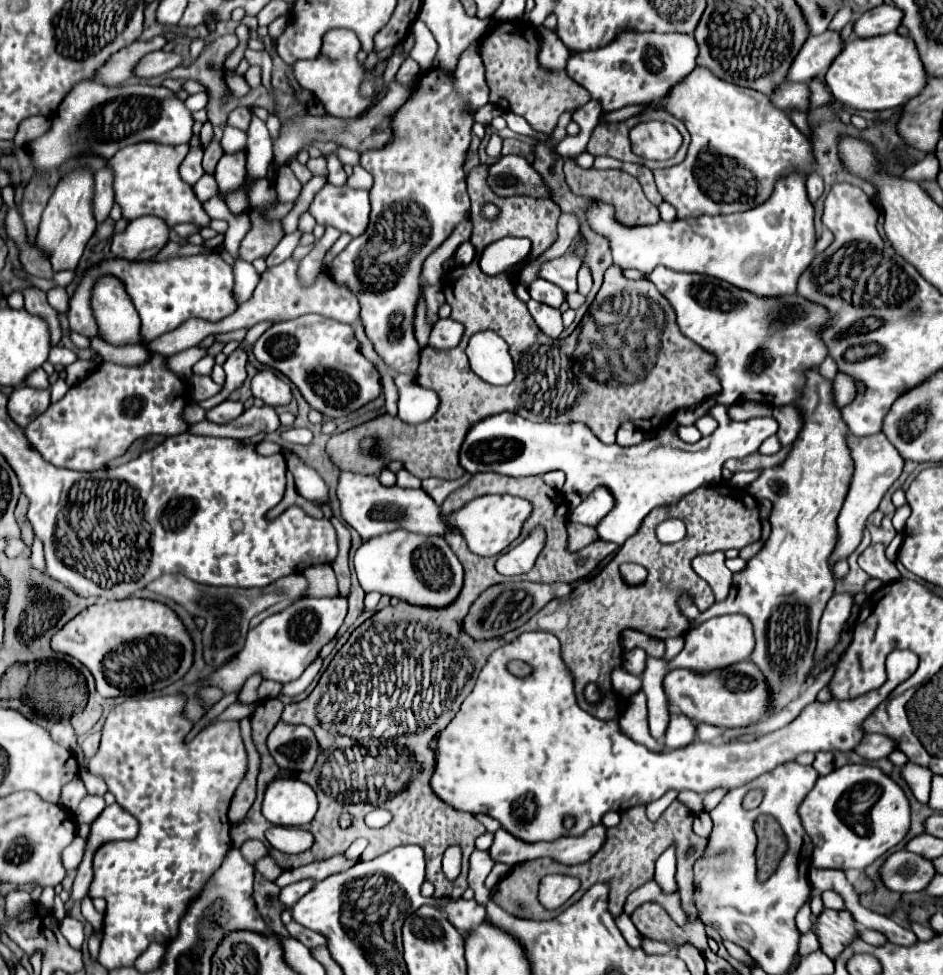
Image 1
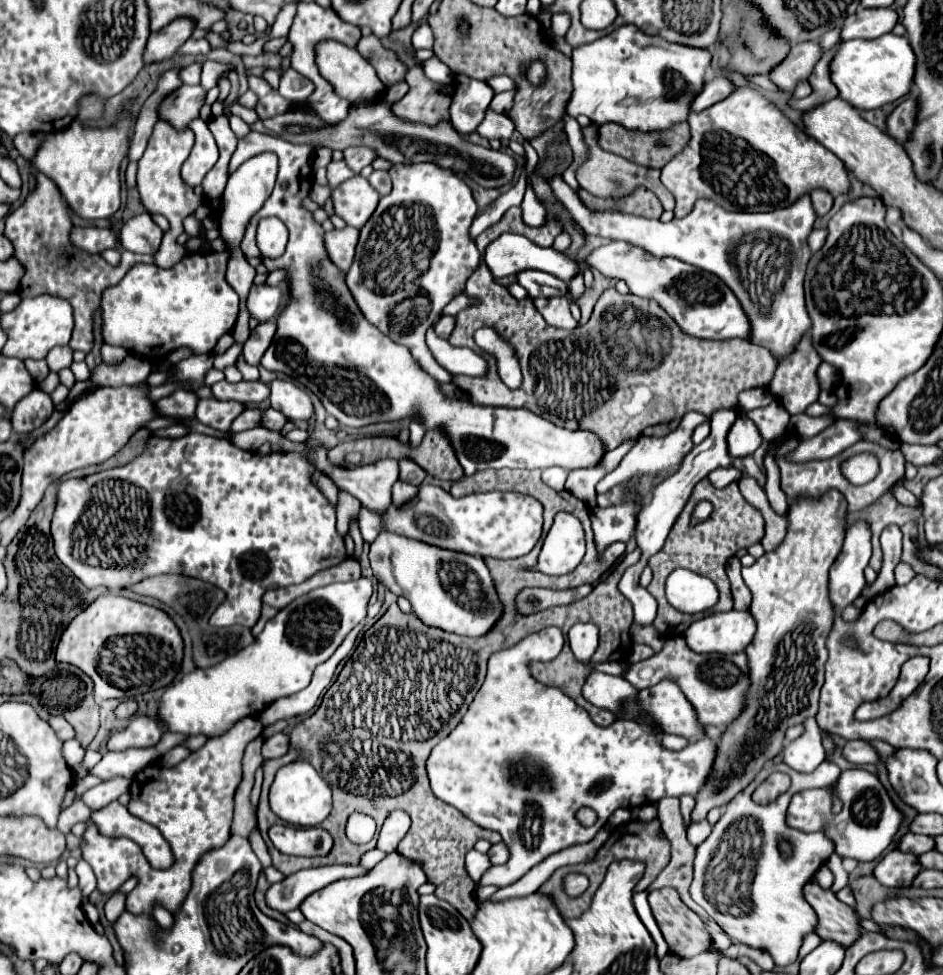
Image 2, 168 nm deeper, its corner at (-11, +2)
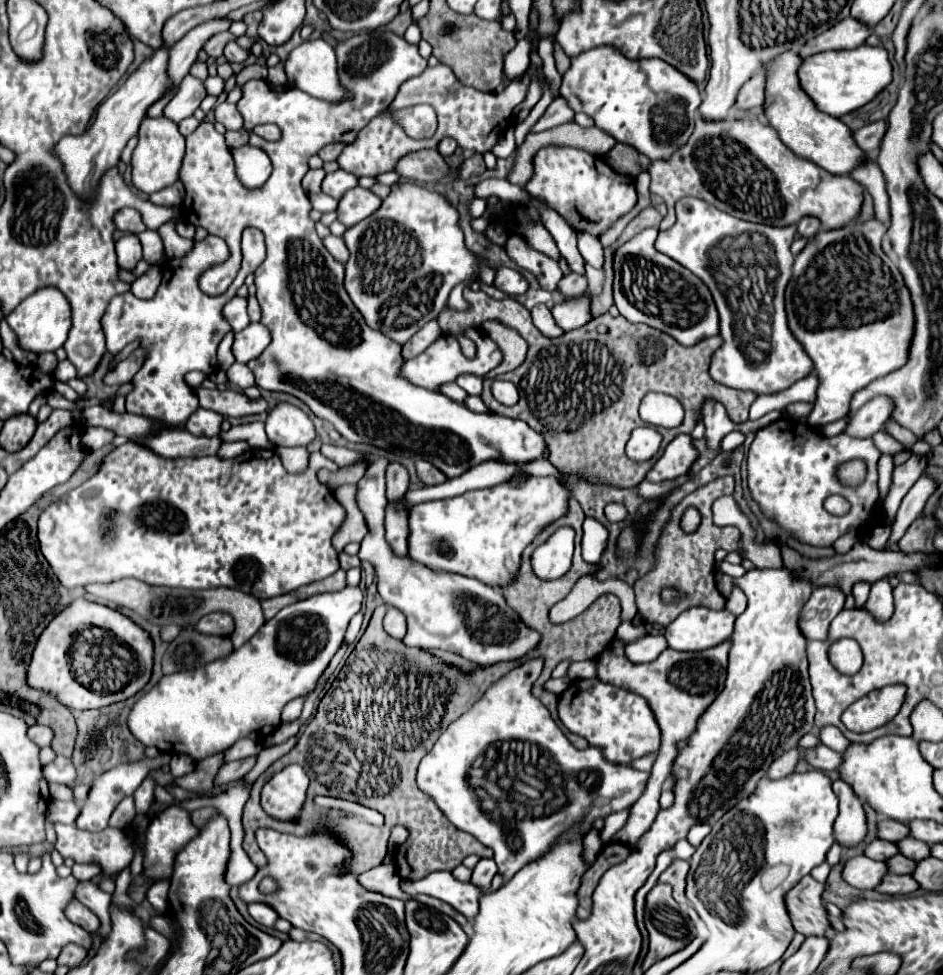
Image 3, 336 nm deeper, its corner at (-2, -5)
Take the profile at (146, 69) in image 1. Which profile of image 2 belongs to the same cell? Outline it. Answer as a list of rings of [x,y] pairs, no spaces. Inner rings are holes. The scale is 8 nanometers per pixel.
[[[189,39],[189,43],[185,43],[185,45],[179,49],[179,53],[205,55],[205,53],[209,53],[209,49],[211,49],[211,45],[209,45],[209,41],[207,41],[207,39],[199,39],[199,41],[195,41],[195,39]]]

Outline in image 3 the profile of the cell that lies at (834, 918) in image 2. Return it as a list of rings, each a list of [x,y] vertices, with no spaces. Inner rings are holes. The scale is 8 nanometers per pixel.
[[[804,876],[786,894],[786,906],[796,932],[804,936],[826,936],[828,930],[832,930],[822,892],[824,884],[816,882],[812,876]]]

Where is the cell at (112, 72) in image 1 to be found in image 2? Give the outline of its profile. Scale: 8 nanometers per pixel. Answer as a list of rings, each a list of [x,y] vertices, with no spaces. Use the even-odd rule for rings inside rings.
[[[177,17],[167,27],[157,33],[151,33],[147,41],[145,63],[157,63],[171,57],[195,31],[195,19],[191,17]]]

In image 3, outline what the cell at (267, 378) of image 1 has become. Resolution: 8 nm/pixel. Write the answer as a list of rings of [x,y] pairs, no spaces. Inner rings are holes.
[[[280,402],[268,412],[266,434],[276,446],[308,446],[316,438],[306,412],[288,402]]]

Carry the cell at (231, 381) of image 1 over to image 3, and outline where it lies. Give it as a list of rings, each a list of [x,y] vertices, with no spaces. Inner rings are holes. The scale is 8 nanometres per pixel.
[[[250,324],[248,328],[234,334],[232,352],[236,362],[246,364],[260,356],[260,352],[270,344],[270,332],[262,324]]]

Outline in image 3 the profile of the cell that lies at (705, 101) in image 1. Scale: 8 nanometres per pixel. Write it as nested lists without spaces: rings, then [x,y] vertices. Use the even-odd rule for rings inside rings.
[[[698,116],[698,124],[690,140],[678,152],[674,152],[670,160],[654,160],[648,172],[652,176],[650,192],[664,198],[668,206],[668,214],[662,220],[660,230],[668,230],[676,222],[674,204],[684,196],[696,196],[730,216],[768,226],[788,226],[796,224],[802,216],[818,216],[824,228],[840,228],[854,220],[862,206],[862,186],[850,176],[834,176],[824,168],[818,168],[814,162],[794,156],[794,152],[782,144],[774,128],[748,118],[710,122]]]

